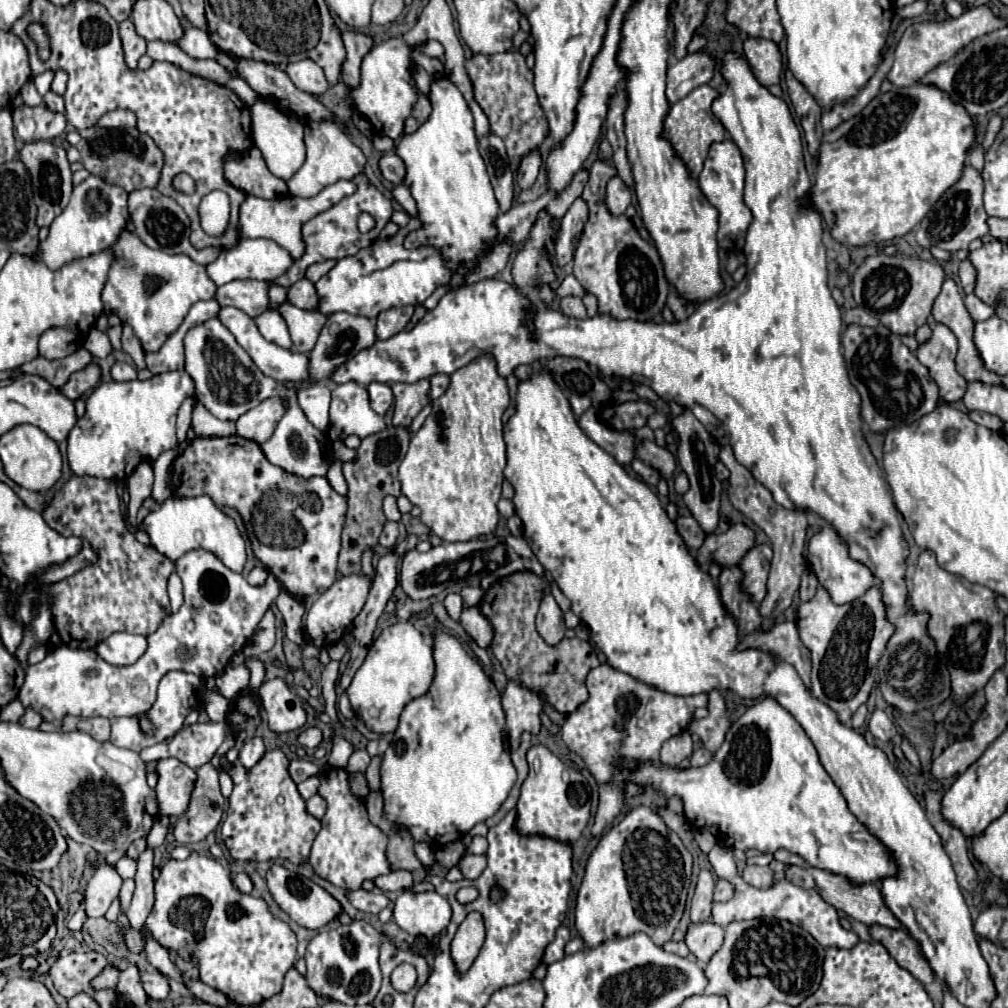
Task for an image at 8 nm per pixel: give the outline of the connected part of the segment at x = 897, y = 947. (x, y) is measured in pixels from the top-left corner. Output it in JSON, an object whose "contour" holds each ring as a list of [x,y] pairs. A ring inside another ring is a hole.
{"contour":[[[873,925],[871,937],[875,941],[883,943],[885,949],[891,953],[891,957],[903,969],[907,969],[915,979],[919,979],[925,985],[935,981],[935,973],[933,973],[931,965],[927,965],[927,959],[923,957],[919,943],[905,929],[887,929],[887,927]]]}

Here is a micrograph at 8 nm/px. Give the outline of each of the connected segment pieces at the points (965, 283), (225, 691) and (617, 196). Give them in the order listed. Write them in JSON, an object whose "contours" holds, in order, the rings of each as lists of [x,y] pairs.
{"contours":[[[[961,261],[959,279],[961,279],[961,287],[965,293],[971,293],[975,289],[975,269],[969,261]]],[[[237,665],[237,667],[229,667],[225,669],[219,677],[217,677],[217,689],[221,695],[225,695],[227,699],[233,699],[239,695],[239,691],[243,691],[249,685],[249,667]]],[[[611,177],[611,181],[607,183],[607,207],[613,215],[621,215],[625,213],[625,209],[631,205],[631,197],[633,191],[625,185],[625,181],[621,177]]]]}

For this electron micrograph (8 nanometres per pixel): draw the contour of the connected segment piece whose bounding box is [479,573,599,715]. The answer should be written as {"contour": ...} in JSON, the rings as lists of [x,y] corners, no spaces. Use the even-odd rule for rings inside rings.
{"contour":[[[513,573],[509,577],[505,577],[503,581],[499,579],[481,599],[481,613],[489,619],[489,623],[495,629],[495,637],[491,643],[491,651],[495,655],[495,659],[501,663],[503,673],[511,679],[519,679],[519,683],[531,691],[543,691],[547,701],[561,713],[573,713],[581,703],[587,701],[587,689],[585,689],[585,677],[587,673],[599,665],[597,653],[593,651],[593,647],[589,645],[589,641],[583,641],[579,637],[571,637],[571,639],[563,639],[559,645],[551,647],[547,645],[541,635],[535,631],[535,611],[539,607],[539,601],[543,597],[543,581],[541,577],[537,577],[535,573]]]}

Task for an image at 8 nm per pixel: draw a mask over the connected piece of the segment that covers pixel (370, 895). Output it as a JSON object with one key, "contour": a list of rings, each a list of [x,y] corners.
{"contour":[[[357,889],[357,891],[347,891],[347,899],[351,901],[351,905],[363,913],[373,913],[377,915],[383,907],[387,907],[389,899],[379,893],[379,891],[365,891],[365,889]]]}

